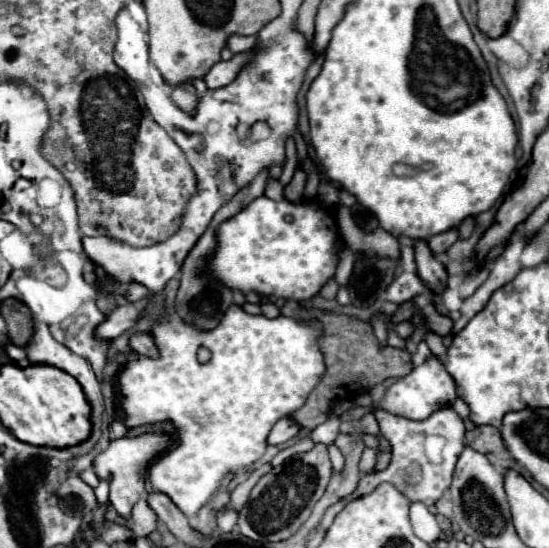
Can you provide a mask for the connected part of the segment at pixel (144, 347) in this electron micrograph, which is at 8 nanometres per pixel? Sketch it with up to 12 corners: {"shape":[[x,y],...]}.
{"shape":[[136,334],[130,346],[140,356],[158,358],[150,334]]}

